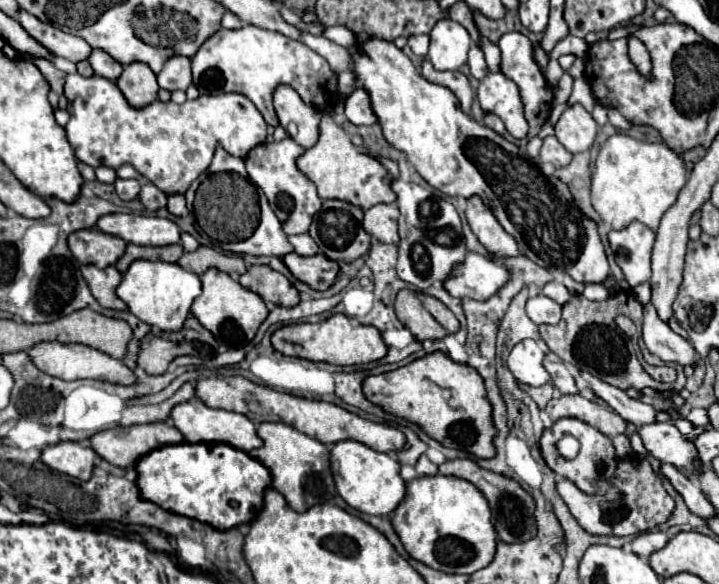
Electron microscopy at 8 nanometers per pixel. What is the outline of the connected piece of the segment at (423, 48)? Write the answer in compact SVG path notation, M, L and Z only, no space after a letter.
M415 35L409 39L409 47L415 55L425 57L427 55L427 47L429 47L429 35Z

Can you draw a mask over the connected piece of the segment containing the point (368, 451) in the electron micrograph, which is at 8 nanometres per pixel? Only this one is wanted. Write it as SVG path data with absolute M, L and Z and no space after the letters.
M341 441L331 447L329 469L333 473L333 481L339 497L353 509L369 515L391 515L403 499L405 481L399 475L399 463L389 453L373 451L371 447L359 441Z

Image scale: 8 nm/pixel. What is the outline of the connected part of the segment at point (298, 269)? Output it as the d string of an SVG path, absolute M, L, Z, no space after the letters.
M289 253L283 257L283 263L293 273L295 279L299 279L301 283L309 285L315 291L329 289L333 285L333 281L337 279L337 273L339 273L339 263L327 259L321 253L311 255L311 257Z

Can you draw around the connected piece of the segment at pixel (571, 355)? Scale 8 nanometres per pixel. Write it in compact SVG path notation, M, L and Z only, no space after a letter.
M629 289L613 291L607 301L589 301L583 295L573 295L563 305L561 321L557 325L541 325L539 333L541 333L541 339L547 343L549 351L555 353L563 363L591 371L601 381L605 381L613 387L619 387L623 391L629 387L633 387L637 391L641 391L643 387L651 387L651 389L659 389L659 391L683 389L685 375L681 375L681 373L675 383L657 383L645 373L637 355L633 351L629 351L625 333L615 323L617 315L621 315L621 313L625 313L625 317L629 317L633 323L637 323L641 327L643 307L635 299L633 291L629 291Z

